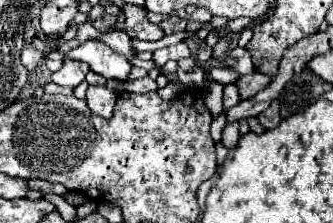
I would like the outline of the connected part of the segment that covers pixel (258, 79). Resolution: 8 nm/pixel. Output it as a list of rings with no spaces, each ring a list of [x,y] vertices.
[[[252,73],[248,77],[240,77],[236,81],[238,85],[238,93],[240,93],[240,99],[250,99],[254,95],[258,95],[262,89],[266,89],[266,85],[272,81],[272,77],[268,75],[262,75],[262,73]]]

